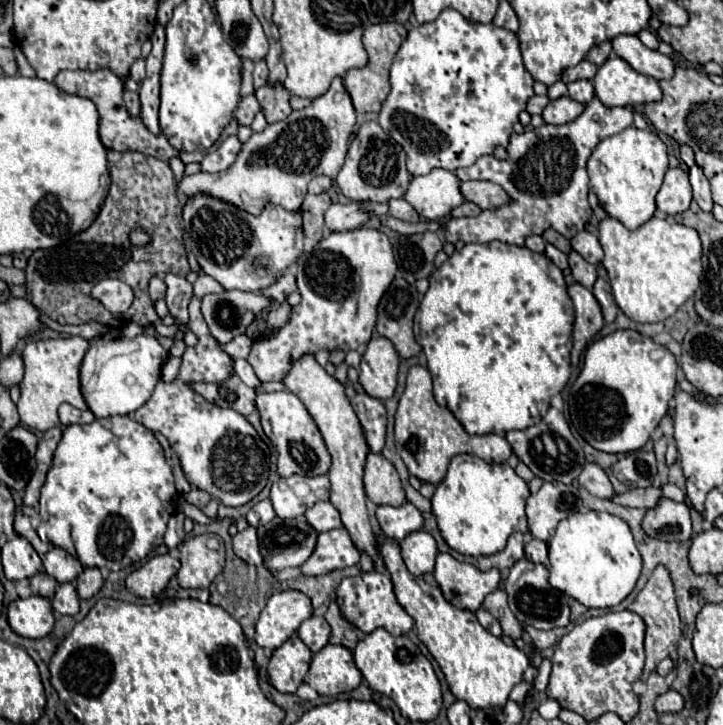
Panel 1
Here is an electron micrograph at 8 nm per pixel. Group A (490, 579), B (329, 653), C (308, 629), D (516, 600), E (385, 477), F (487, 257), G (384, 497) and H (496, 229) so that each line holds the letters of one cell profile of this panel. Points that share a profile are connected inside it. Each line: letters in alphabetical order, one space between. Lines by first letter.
A
B
C
D
E G
F
H

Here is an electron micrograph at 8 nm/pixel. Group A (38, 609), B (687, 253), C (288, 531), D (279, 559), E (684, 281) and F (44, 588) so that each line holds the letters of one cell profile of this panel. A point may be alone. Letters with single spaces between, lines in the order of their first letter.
A
B E
C D
F

